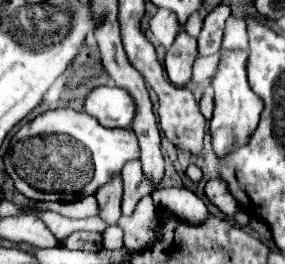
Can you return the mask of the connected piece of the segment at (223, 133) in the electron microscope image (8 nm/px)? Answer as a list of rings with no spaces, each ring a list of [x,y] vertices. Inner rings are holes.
[[[228,51],[220,65],[218,71],[212,79],[212,87],[216,91],[214,95],[214,115],[210,119],[210,135],[212,135],[212,149],[218,157],[226,157],[232,149],[238,149],[246,145],[256,131],[260,113],[262,113],[262,99],[250,89],[248,79],[246,79],[246,51]]]

